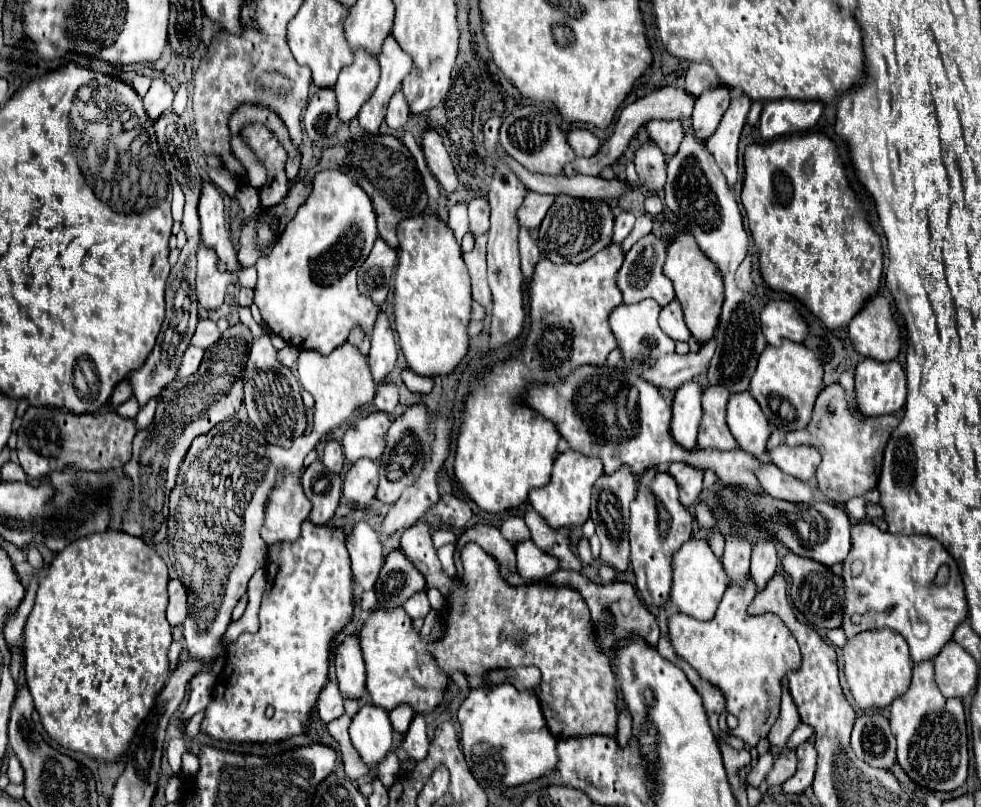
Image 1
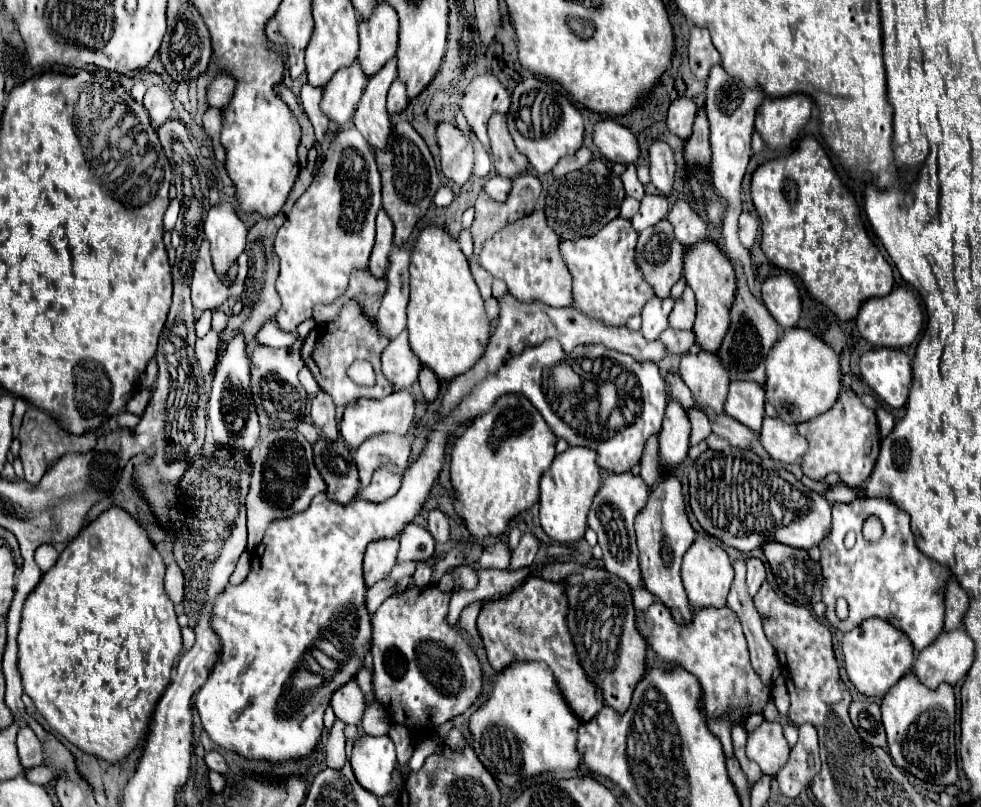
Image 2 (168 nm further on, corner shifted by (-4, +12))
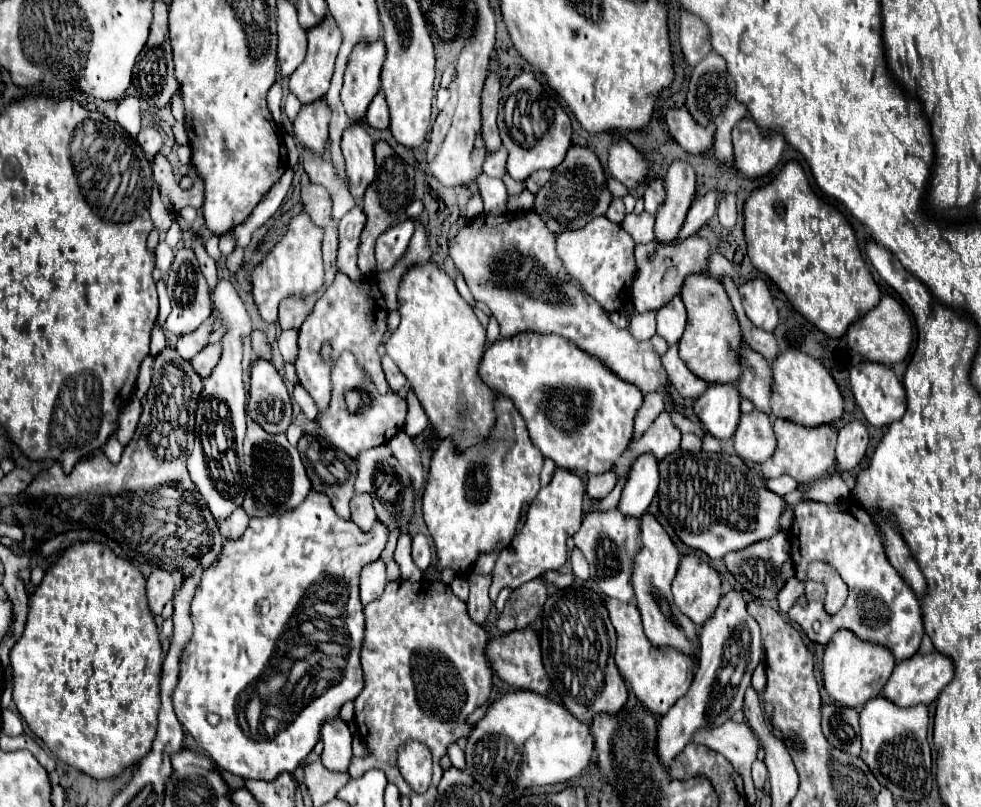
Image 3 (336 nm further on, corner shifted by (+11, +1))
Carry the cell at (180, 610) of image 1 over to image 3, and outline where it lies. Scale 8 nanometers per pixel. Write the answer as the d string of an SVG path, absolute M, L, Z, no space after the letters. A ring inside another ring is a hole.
M153 569L147 579L147 601L153 615L159 615L163 605L173 597L175 581L173 575L165 569Z

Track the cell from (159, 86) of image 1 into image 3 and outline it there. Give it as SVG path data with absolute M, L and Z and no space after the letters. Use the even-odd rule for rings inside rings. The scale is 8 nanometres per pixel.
M147 127L147 129L141 129L141 131L139 131L137 143L141 145L141 149L145 151L147 159L151 161L151 159L161 151L161 147L163 147L163 137L161 137L161 133L159 133L157 129Z

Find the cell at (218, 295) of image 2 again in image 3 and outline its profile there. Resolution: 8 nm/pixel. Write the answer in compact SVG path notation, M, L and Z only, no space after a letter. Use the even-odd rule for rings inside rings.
M183 247L177 251L171 271L169 271L169 277L167 277L167 293L171 297L171 307L173 307L171 315L167 317L167 329L171 333L175 333L175 335L191 333L209 317L209 313L211 313L209 287L207 287L207 281L199 269L199 261L191 249Z

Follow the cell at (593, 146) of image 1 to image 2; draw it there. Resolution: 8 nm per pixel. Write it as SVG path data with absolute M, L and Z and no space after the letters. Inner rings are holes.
M614 120L596 122L592 130L592 142L608 162L632 164L638 158L638 142L634 134Z

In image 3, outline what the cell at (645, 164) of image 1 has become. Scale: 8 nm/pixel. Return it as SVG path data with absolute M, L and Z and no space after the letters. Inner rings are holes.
M649 181L645 189L645 211L647 213L657 213L659 205L665 201L665 187L663 181Z

